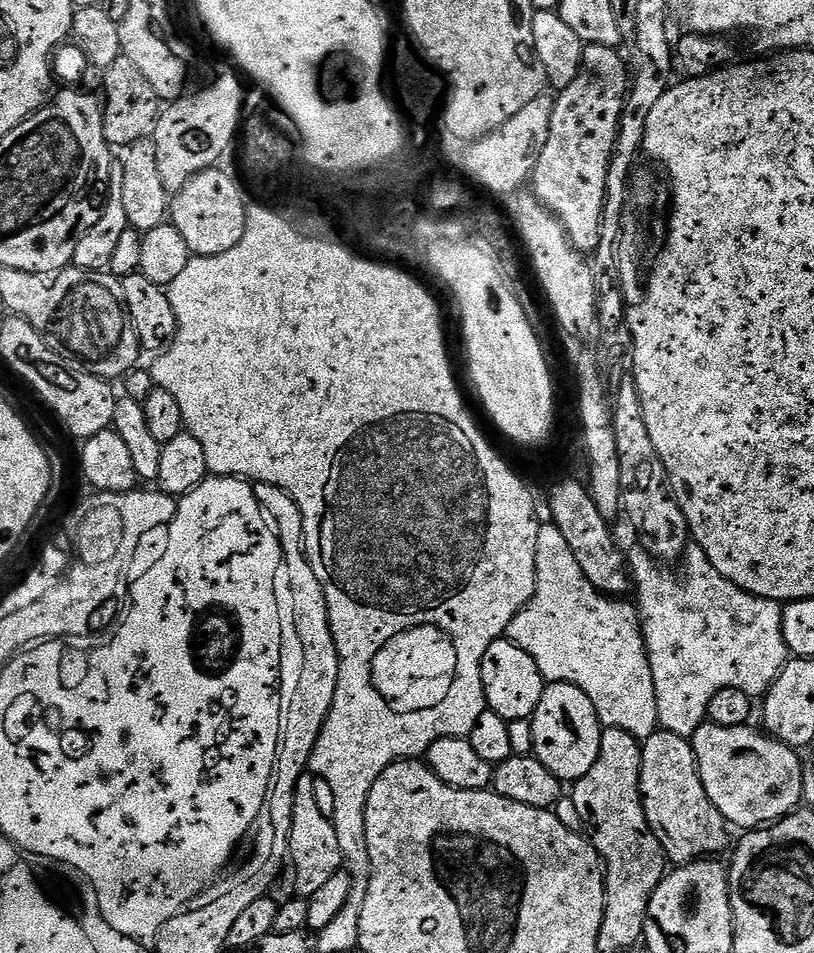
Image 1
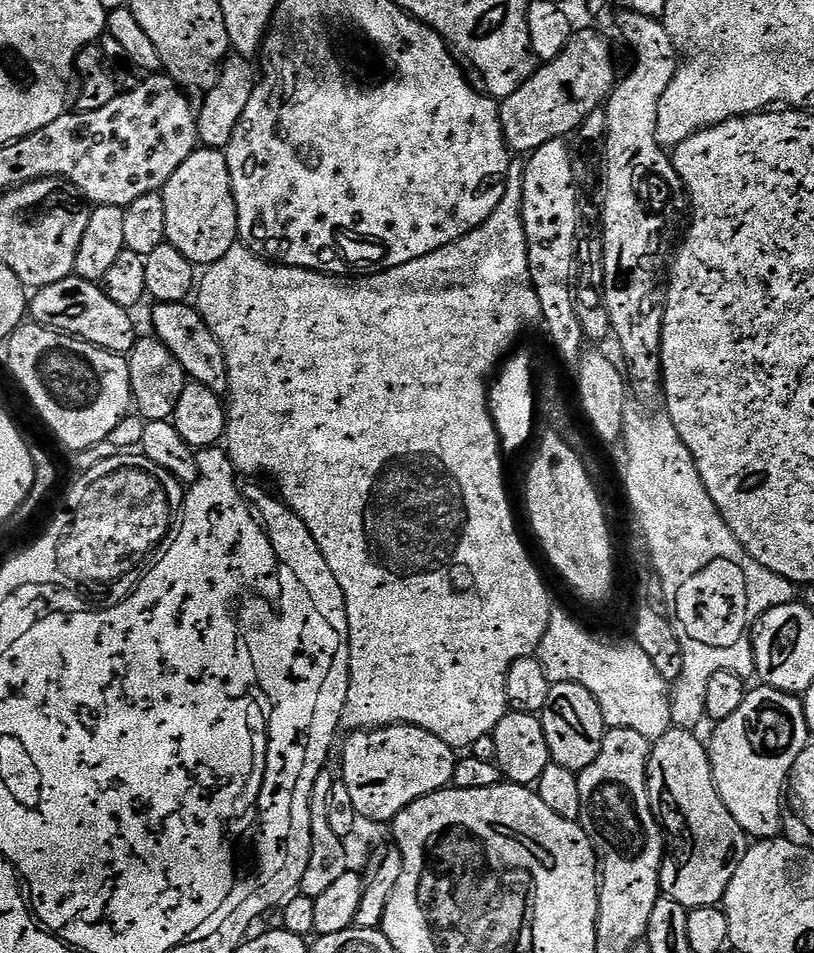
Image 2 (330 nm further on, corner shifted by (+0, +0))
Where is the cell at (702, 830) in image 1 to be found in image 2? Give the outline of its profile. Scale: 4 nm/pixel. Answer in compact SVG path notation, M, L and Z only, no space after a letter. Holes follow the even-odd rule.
M673 726L654 741L648 759L652 813L666 837L660 891L689 910L714 908L723 901L750 844L742 826L734 822L718 794L705 741L696 735L695 731Z

